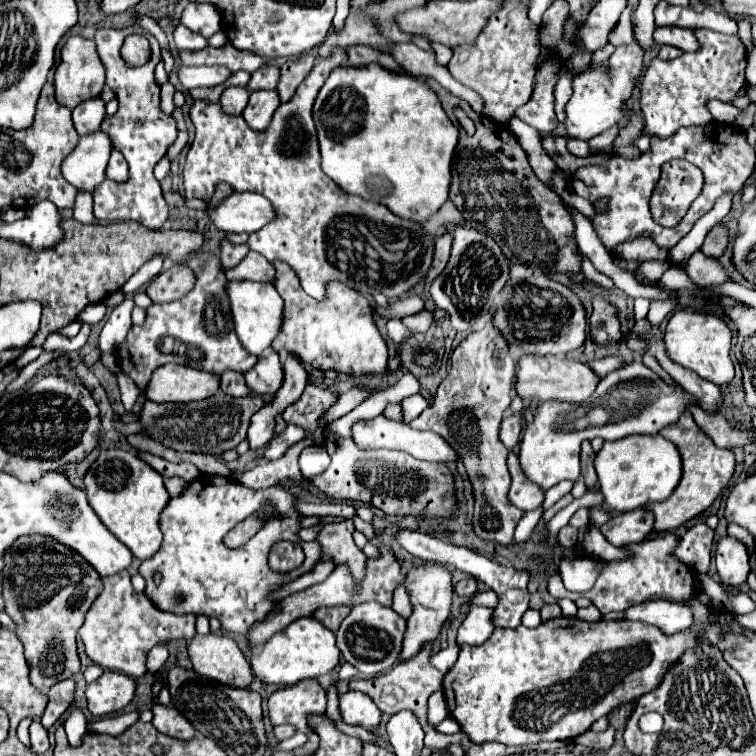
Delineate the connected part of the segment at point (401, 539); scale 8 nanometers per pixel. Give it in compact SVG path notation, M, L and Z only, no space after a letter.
M401 530L397 534L397 542L409 552L413 554L415 558L427 562L427 560L433 560L433 562L441 562L441 564L447 564L447 566L453 566L457 570L463 570L471 576L475 576L477 580L481 580L483 584L487 584L491 590L497 592L499 596L499 604L495 610L493 610L493 624L495 626L507 626L507 628L515 628L521 624L523 612L529 609L529 593L527 589L527 582L529 582L529 574L527 572L521 572L521 570L513 570L511 566L503 566L503 564L497 564L469 548L463 548L463 546L455 546L455 544L449 544L449 542L443 542L443 540L437 540L437 538L431 538L427 534L419 534L419 532L411 532L411 530Z

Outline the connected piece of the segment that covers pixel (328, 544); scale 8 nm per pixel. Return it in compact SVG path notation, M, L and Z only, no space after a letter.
M343 520L343 522L325 522L321 524L321 530L317 532L317 542L323 548L323 560L331 560L335 566L347 564L351 570L353 578L363 578L365 576L365 562L367 556L363 550L359 550L353 542L353 522Z

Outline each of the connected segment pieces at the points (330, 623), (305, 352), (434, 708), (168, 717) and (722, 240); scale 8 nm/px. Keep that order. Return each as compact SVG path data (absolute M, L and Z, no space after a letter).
M331 606L331 608L319 608L313 618L317 618L325 628L331 632L337 632L345 616L351 612L351 606Z
M285 262L275 264L275 288L285 300L283 306L283 323L278 336L273 340L273 348L286 349L303 362L323 368L337 370L340 373L349 371L351 376L383 374L387 368L387 344L373 320L373 308L365 296L347 288L343 282L327 282L325 300L317 302L307 296L295 276L293 268Z
M442 690L433 693L428 699L428 722L430 726L435 726L442 722L449 715L445 696Z
M154 704L153 710L153 726L167 736L179 738L179 740L193 740L195 738L195 728L191 728L191 722L173 706L163 706Z
M715 224L709 234L705 236L705 242L703 246L699 248L705 256L713 256L713 258L719 258L725 254L727 250L727 244L729 244L729 230L725 224Z

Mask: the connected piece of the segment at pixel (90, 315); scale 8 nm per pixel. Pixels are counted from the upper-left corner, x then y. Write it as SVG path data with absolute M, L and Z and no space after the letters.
M101 302L101 304L91 304L89 308L85 308L83 316L85 316L85 322L89 322L89 324L99 324L99 322L105 318L105 312L107 312L107 308L105 308L105 304Z

